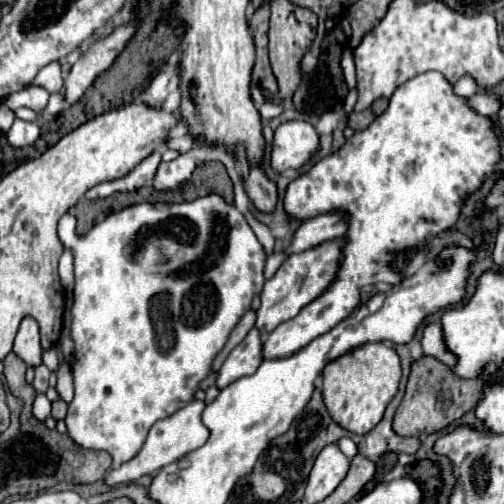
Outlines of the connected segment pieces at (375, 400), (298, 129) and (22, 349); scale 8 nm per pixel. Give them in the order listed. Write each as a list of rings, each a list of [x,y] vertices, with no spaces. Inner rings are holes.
[[[367,342],[331,360],[323,368],[323,400],[331,418],[355,432],[369,432],[383,416],[387,404],[395,396],[401,380],[401,366],[397,352],[387,342]]]
[[[291,120],[275,130],[271,166],[277,172],[305,166],[319,150],[319,134],[305,120]]]
[[[25,318],[19,326],[13,352],[29,366],[37,368],[43,364],[43,348],[39,340],[39,326],[33,318]]]

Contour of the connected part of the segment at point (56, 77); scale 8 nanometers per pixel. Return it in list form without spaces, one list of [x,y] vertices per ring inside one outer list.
[[[51,62],[45,68],[39,70],[39,74],[33,80],[35,86],[45,88],[47,92],[59,92],[63,88],[63,74],[59,62]]]

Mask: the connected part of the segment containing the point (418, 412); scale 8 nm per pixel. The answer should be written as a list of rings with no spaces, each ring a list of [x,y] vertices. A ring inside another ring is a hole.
[[[423,356],[411,364],[405,396],[393,418],[393,430],[399,436],[419,436],[419,434],[433,434],[433,432],[445,430],[467,410],[473,410],[473,406],[479,400],[481,386],[483,384],[479,380],[469,382],[469,380],[455,378],[443,362],[439,362],[433,356]]]

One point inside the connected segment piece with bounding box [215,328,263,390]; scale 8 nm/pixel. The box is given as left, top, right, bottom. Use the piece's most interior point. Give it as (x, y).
(244, 359)

